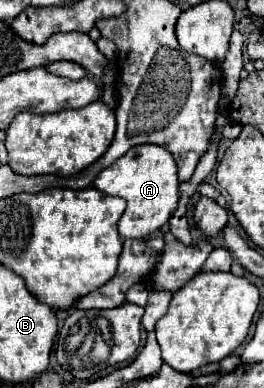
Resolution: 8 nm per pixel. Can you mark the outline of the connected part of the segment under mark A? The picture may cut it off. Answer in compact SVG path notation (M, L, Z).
M137 145L129 149L121 159L117 159L117 163L97 175L95 187L107 195L123 197L127 201L127 209L119 221L119 235L123 239L143 239L159 231L179 203L177 163L161 145Z

